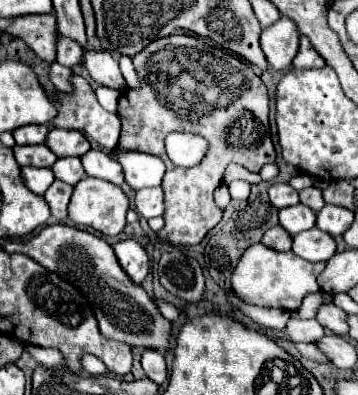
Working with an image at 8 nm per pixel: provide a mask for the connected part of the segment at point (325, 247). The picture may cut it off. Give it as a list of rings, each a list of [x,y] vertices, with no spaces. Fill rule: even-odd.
[[[313,227],[293,237],[293,253],[307,261],[329,261],[335,253],[335,241],[331,235]]]

